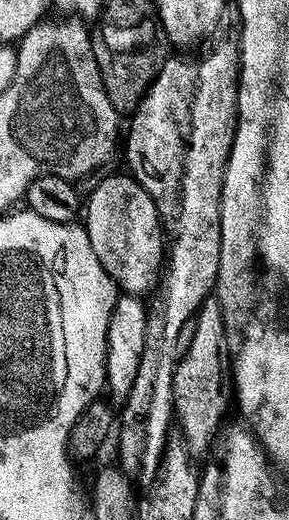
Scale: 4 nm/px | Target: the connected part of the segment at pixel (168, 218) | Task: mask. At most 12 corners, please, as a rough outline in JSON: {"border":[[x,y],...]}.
{"border":[[239,51],[162,58],[123,151],[167,240],[165,347],[217,284]]}

